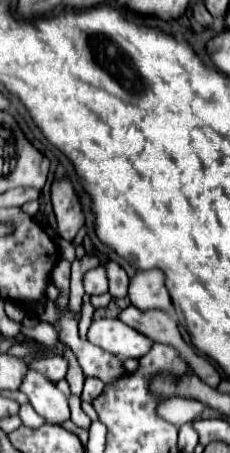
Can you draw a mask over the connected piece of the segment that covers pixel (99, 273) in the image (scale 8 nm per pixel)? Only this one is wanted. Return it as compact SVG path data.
M97 266L93 270L89 270L83 278L83 286L85 286L85 294L93 296L93 294L105 294L107 292L107 276L105 276L105 268Z

